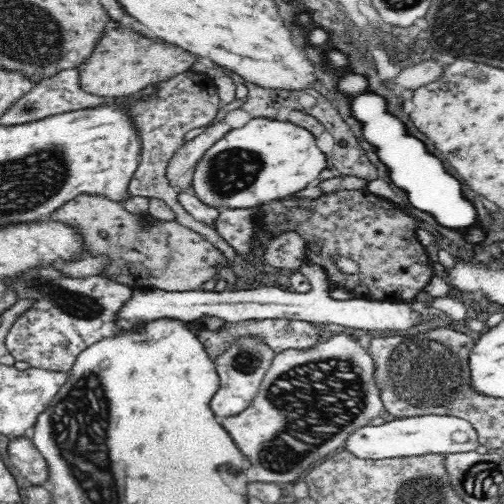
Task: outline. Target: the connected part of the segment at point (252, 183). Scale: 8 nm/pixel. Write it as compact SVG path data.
M264 116L230 130L204 152L192 174L192 190L198 200L218 210L260 208L270 202L282 202L318 182L322 170L326 170L326 154L318 148L310 130Z

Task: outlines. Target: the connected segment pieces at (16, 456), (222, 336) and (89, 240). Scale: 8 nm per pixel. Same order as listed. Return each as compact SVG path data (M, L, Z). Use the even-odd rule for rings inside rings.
M30 436L14 438L14 440L10 438L8 454L10 454L12 464L20 470L20 474L26 476L34 486L42 486L44 482L48 482L50 474L48 474L46 458L36 448L36 444L32 442Z
M278 318L278 320L248 320L248 322L236 322L230 326L224 326L220 330L208 330L206 326L202 326L202 322L190 322L190 328L198 334L198 340L202 340L202 344L206 346L206 352L210 354L210 360L216 362L216 356L220 356L232 342L236 342L242 336L256 336L262 342L266 342L270 346L270 350L274 350L274 354L280 354L284 350L304 350L304 348L312 348L316 344L320 344L322 340L330 338L332 332L326 330L318 330L314 324L306 322L306 320L288 320L288 318Z
M80 194L78 198L66 202L64 206L60 206L60 210L56 210L50 220L54 222L62 222L66 226L72 226L76 230L82 232L84 236L84 242L86 242L86 248L88 252L94 256L94 254L108 254L112 264L108 266L106 270L106 280L112 280L112 282L118 282L118 284L124 284L124 286L130 286L134 290L146 290L146 288L152 288L152 290L168 290L168 292L188 292L188 290L198 290L202 288L204 282L212 280L212 278L218 278L218 264L220 266L226 266L226 268L232 268L228 266L228 260L224 258L224 254L214 246L210 244L208 240L204 240L198 232L178 224L178 222L160 222L156 218L144 218L144 216L132 216L124 210L122 206L124 202L114 202L106 196L100 196L100 194ZM100 232L106 232L108 238L102 238Z

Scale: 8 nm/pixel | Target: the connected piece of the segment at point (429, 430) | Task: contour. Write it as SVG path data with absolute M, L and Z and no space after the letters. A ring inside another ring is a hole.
M412 416L412 418L394 418L392 422L380 426L362 426L350 438L346 438L346 452L356 458L380 462L388 458L406 458L406 456L420 456L420 454L460 454L460 452L476 452L480 446L480 438L476 428L456 416Z

